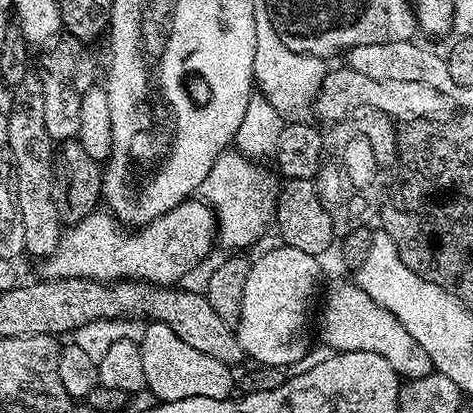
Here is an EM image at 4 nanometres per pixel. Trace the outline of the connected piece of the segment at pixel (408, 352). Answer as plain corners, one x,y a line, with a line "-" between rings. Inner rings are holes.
358,283
335,284
327,292
327,301
322,301
323,317
317,320
317,336
332,353
337,352
368,352
381,354
389,366
404,381
425,378
433,369
429,354
412,338
409,330
401,326
401,322
388,308
383,308
376,300
369,298
-
319,324
319,332
318,332

